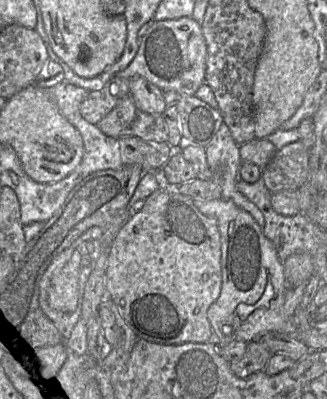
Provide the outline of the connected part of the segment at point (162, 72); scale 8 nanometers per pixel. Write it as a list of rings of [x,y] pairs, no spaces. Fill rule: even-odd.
[[[191,16],[152,20],[140,38],[139,48],[131,63],[115,76],[131,79],[144,77],[163,92],[173,90],[181,96],[192,96],[205,83],[206,43],[201,24]]]

